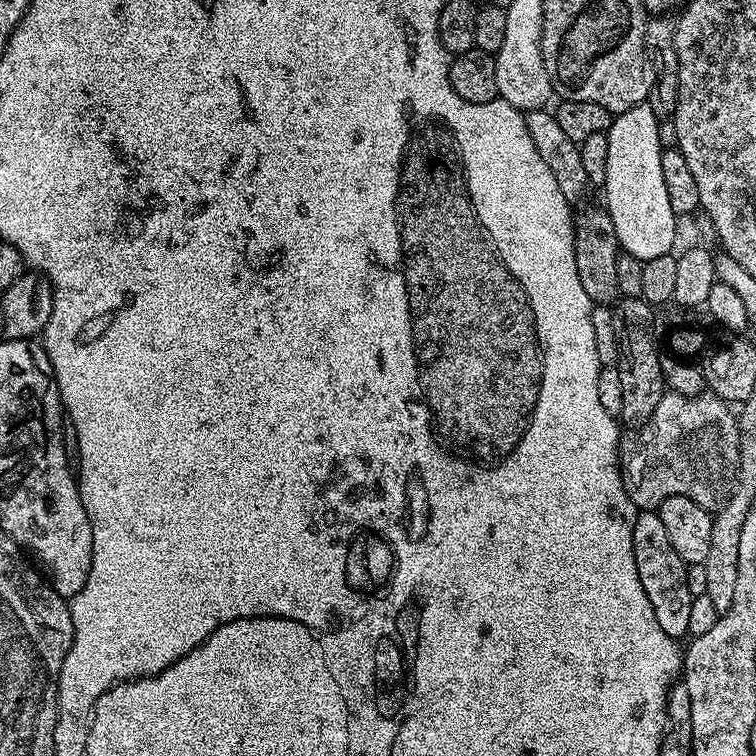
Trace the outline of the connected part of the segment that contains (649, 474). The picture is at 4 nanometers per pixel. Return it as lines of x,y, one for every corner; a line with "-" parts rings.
665,391
662,402
658,402
654,414
643,425
640,449
626,460
628,496
636,503
637,509
659,509
662,501
675,496
694,498
698,506
709,510
721,509
732,496
735,484
738,484
740,450
737,417
737,413
718,396
683,396
677,392

